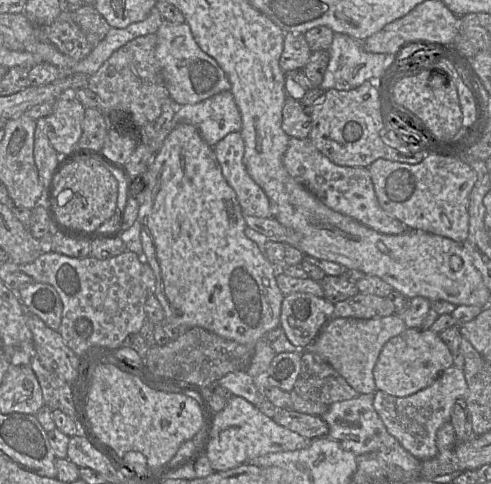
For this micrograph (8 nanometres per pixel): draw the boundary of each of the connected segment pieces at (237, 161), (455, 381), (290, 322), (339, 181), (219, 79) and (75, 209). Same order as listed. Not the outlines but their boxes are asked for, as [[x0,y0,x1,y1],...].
[[213,132,273,217],[373,365,468,461],[280,293,334,348],[283,137,408,234],[155,20,231,104],[52,156,118,233]]

